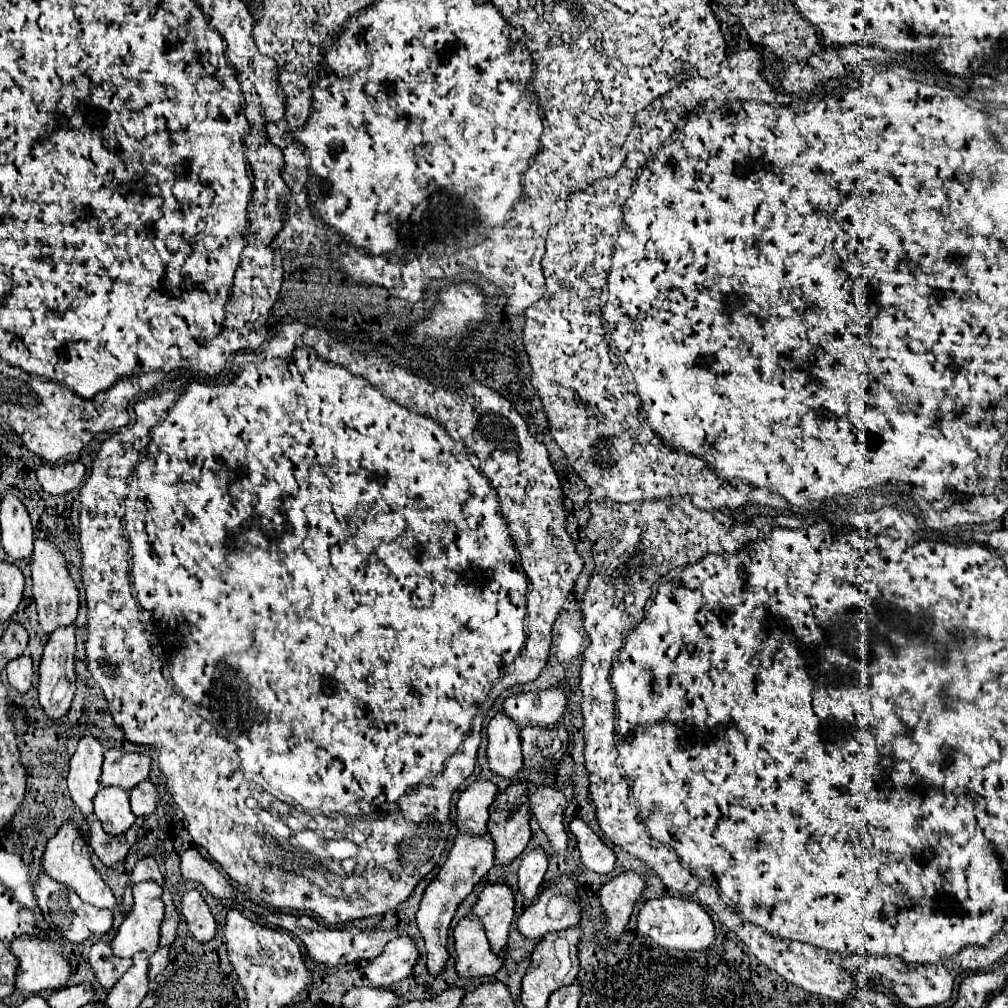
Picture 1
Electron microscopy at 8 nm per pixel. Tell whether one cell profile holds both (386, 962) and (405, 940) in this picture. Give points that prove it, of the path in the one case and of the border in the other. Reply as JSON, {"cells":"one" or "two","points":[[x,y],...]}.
{"cells":"one","points":[[400,955]]}

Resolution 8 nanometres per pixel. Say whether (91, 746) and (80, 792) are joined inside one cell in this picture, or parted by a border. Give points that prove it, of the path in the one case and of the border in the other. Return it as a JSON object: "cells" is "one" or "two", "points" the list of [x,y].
{"cells":"one","points":[[90,769]]}

